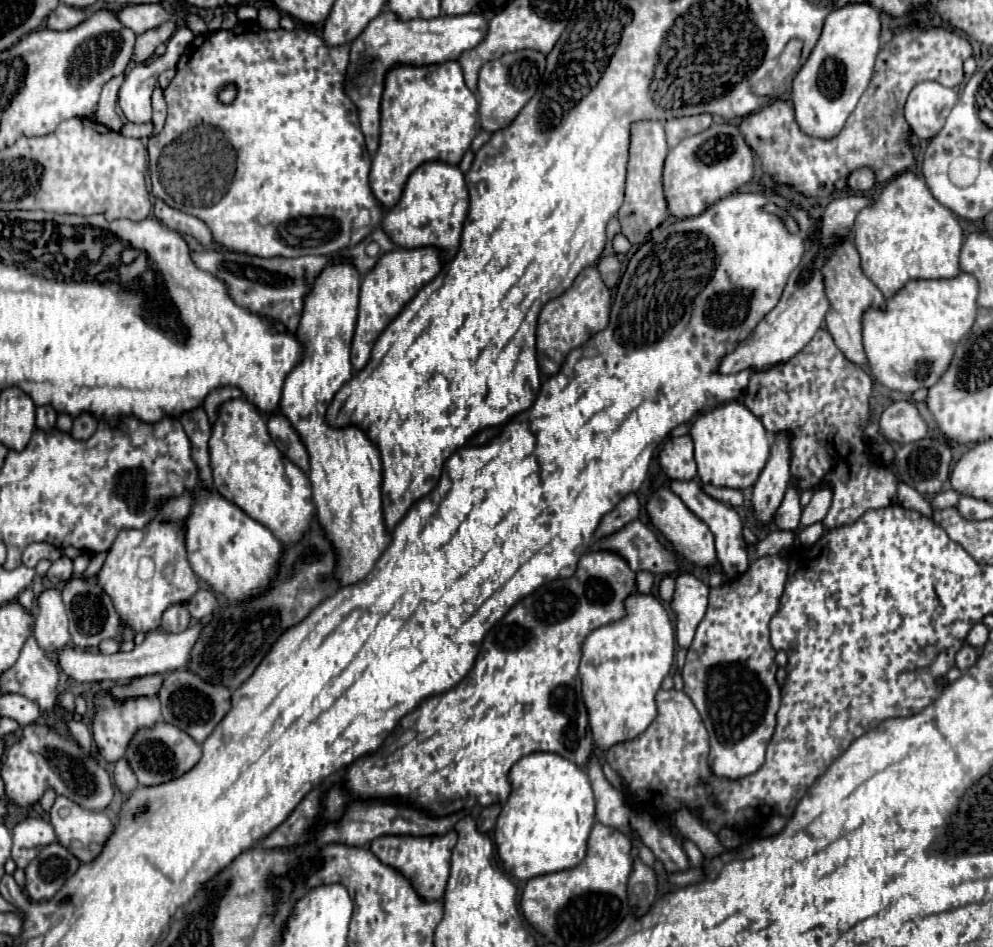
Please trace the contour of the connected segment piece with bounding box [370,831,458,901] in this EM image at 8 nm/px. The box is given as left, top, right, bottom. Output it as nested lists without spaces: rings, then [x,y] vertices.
[[[448,831],[446,835],[428,835],[428,837],[412,837],[412,835],[382,835],[370,843],[372,853],[386,865],[398,869],[404,877],[408,877],[414,889],[426,899],[442,899],[448,875],[450,875],[450,855],[458,841],[456,831]]]

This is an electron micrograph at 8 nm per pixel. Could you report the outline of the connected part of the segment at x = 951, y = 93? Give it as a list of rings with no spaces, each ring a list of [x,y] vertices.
[[[936,81],[918,83],[906,101],[904,117],[912,127],[912,133],[920,139],[932,139],[940,127],[948,111],[958,103],[958,91],[952,87],[944,87]]]

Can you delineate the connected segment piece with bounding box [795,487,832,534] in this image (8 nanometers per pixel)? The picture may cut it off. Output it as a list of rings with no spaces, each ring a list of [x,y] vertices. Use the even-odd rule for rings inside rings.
[[[822,487],[822,489],[818,489],[812,495],[812,501],[804,509],[804,513],[802,513],[800,519],[800,527],[795,531],[795,534],[800,533],[804,527],[808,527],[808,525],[818,523],[818,521],[824,519],[824,515],[828,513],[828,507],[830,507],[830,497],[832,497],[832,491],[828,487]]]

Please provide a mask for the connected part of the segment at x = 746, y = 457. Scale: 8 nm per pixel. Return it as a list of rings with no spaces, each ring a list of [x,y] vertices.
[[[730,401],[698,415],[690,427],[690,437],[694,441],[700,483],[732,489],[748,489],[756,483],[772,447],[762,421],[740,401]]]

